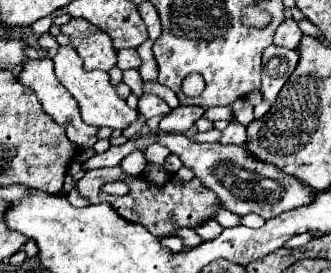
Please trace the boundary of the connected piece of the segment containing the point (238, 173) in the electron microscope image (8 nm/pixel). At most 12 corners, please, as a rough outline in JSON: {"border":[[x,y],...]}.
{"border":[[145,134],[91,156],[81,170],[119,166],[163,144],[227,210],[265,220],[315,192],[243,146]]}

